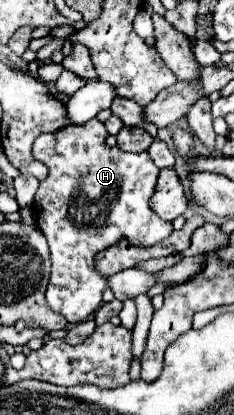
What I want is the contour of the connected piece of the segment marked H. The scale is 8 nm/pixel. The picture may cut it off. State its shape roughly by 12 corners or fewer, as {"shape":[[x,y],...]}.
{"shape":[[92,118],[42,134],[32,206],[52,252],[46,302],[102,304],[96,252],[152,246],[160,172]]}

